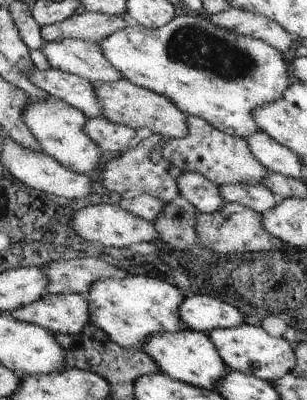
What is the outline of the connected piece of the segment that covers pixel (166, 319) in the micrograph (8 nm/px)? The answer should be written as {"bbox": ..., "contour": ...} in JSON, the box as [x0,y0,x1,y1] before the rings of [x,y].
{"bbox":[84,274,186,349],"contour":[[[128,274],[127,277],[107,277],[97,280],[84,294],[90,302],[91,324],[108,334],[116,343],[127,349],[139,349],[155,333],[177,333],[185,327],[179,317],[186,299],[177,286],[149,276]]]}

